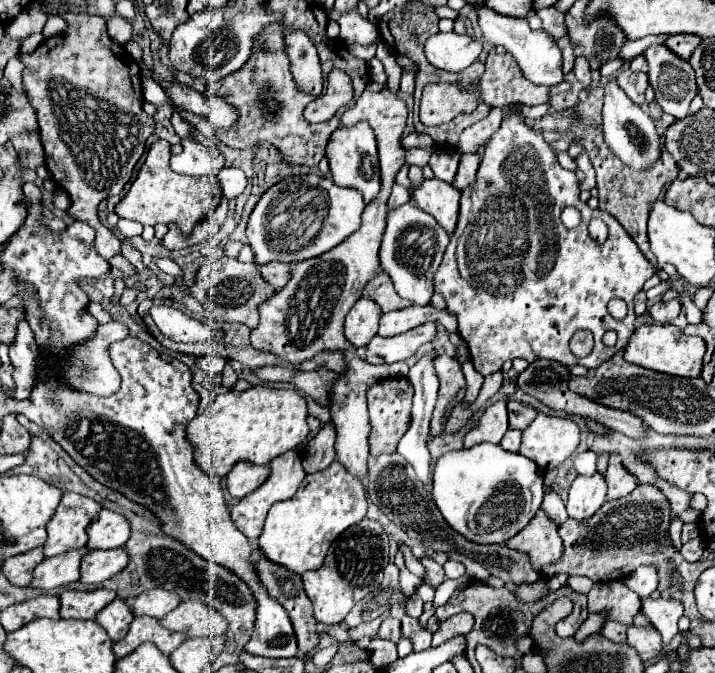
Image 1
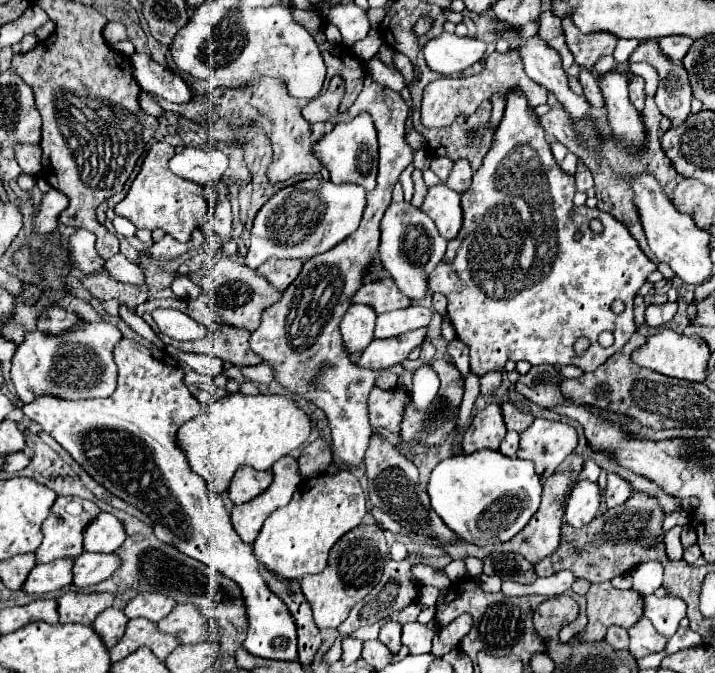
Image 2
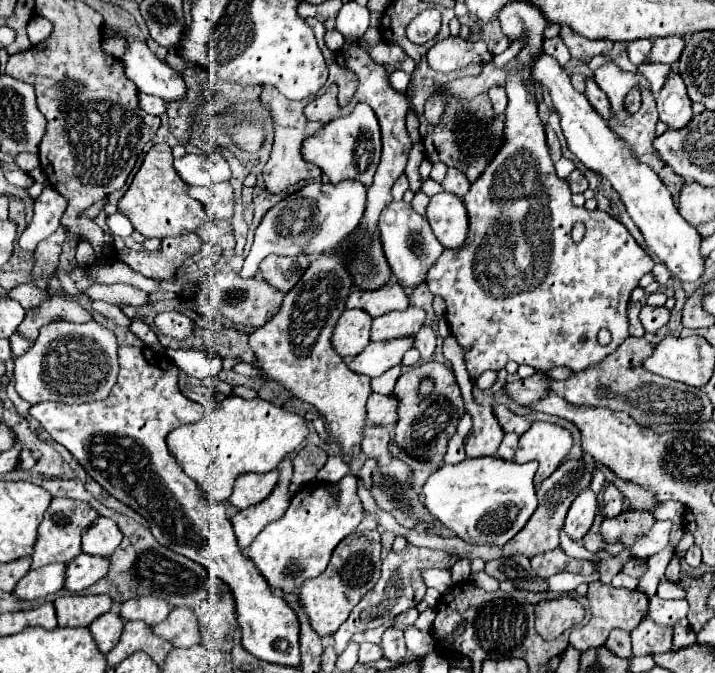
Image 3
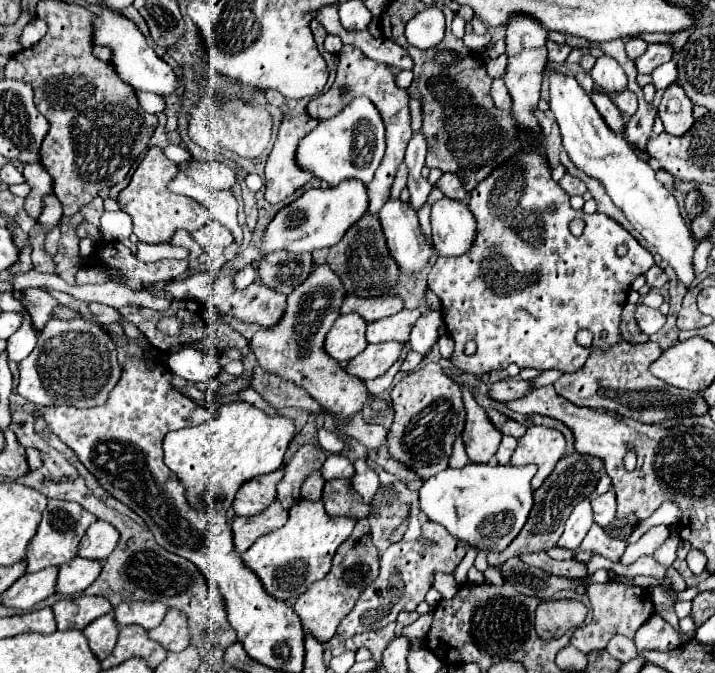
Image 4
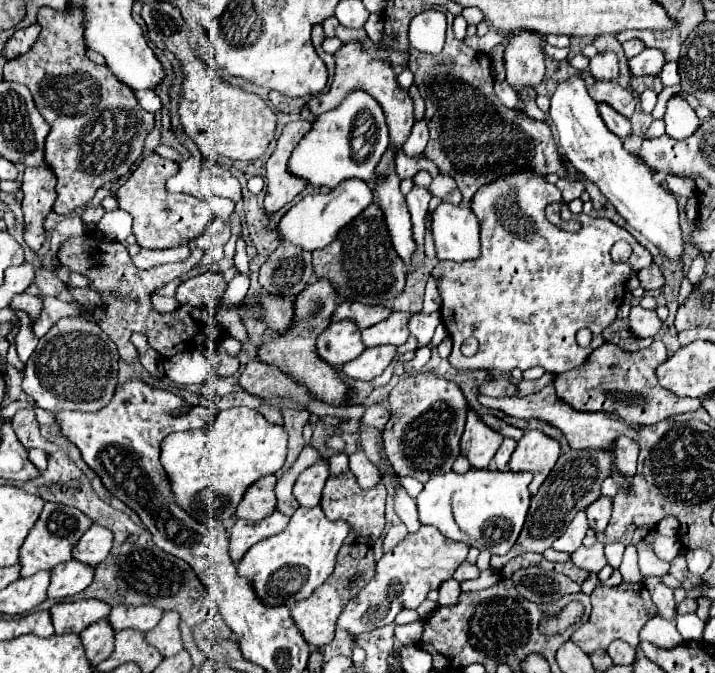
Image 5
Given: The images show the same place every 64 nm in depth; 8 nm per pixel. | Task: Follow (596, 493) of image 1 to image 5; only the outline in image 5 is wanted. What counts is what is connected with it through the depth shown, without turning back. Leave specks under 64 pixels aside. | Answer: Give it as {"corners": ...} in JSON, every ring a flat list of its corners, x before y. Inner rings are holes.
{"corners":[[578,510,576,516,574,516,574,520,570,522,570,526,566,528,564,536,560,536,552,544,552,548,554,550,560,550,560,552,570,552,572,554,574,550,578,550,582,546,582,540,586,536,586,532,588,532,588,516,586,516,586,510]]}

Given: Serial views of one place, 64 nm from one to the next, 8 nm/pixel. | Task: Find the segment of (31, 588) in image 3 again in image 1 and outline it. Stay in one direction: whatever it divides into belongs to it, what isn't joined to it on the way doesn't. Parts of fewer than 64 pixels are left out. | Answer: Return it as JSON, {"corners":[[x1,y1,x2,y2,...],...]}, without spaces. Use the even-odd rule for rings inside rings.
{"corners":[[82,546,76,550,68,550,60,556,44,558,34,568,34,580,30,586,50,590,50,588,58,588,58,586,68,586,70,582,78,582,80,580,80,564,88,552,90,552,90,548]]}

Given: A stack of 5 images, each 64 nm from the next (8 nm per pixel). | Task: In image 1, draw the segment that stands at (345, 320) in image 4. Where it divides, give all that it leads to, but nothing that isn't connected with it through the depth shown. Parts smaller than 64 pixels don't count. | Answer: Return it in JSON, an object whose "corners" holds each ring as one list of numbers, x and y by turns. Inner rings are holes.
{"corners":[[360,298,346,316,346,324,344,324,346,338,356,348,366,346,378,332,380,316,382,316,382,310,374,300]]}

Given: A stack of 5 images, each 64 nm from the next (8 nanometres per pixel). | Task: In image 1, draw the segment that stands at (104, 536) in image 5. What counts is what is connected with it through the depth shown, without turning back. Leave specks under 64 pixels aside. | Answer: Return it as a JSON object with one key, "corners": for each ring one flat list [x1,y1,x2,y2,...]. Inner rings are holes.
{"corners":[[100,510,100,514,88,526,88,546,92,550,120,548,130,538,130,522,126,516,114,510]]}

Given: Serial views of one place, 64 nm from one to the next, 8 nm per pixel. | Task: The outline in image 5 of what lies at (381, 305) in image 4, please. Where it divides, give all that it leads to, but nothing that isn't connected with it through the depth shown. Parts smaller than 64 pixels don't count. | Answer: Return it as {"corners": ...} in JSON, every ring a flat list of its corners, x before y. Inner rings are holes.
{"corners":[[344,300,336,312,332,314,332,320,342,320,342,318,352,318,356,320,356,324,360,326,360,330,368,328,368,326,374,326,376,322,388,318,394,310,388,308,388,306,366,306,366,304,360,304,360,302,350,302,350,300]]}

